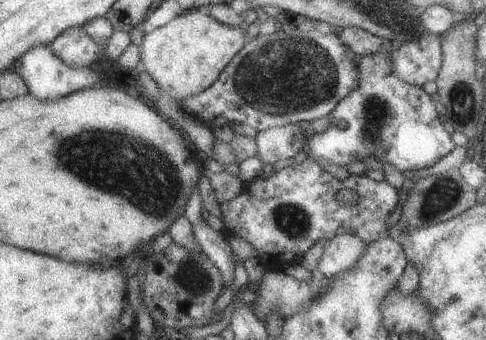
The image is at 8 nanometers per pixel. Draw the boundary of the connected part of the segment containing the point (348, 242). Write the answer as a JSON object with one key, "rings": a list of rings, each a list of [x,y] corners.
{"rings":[[[334,234],[326,241],[315,269],[328,279],[343,274],[360,258],[365,245],[357,236]]]}

